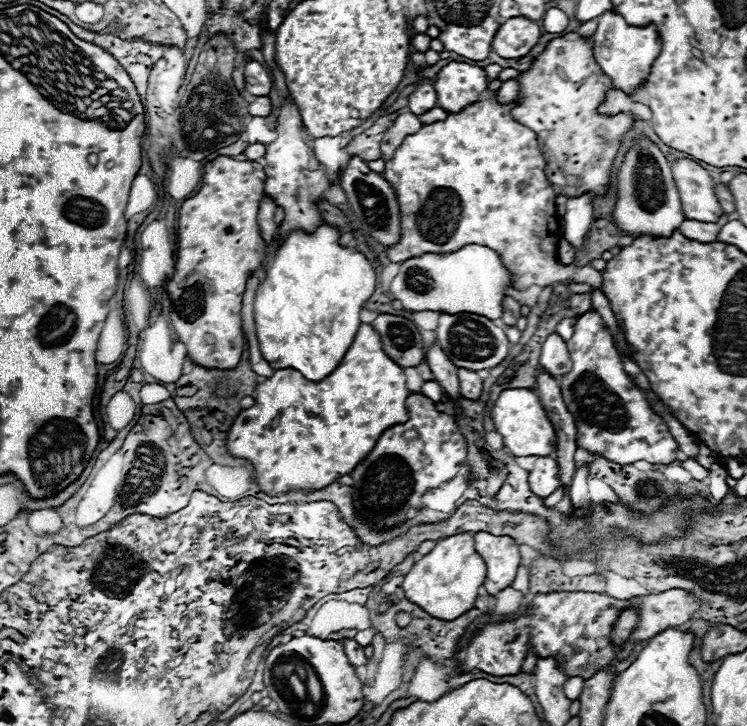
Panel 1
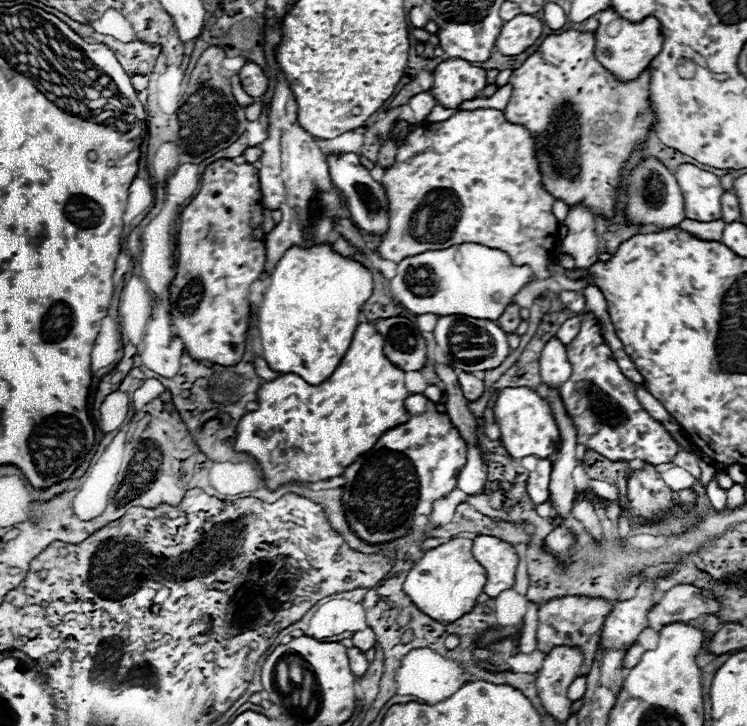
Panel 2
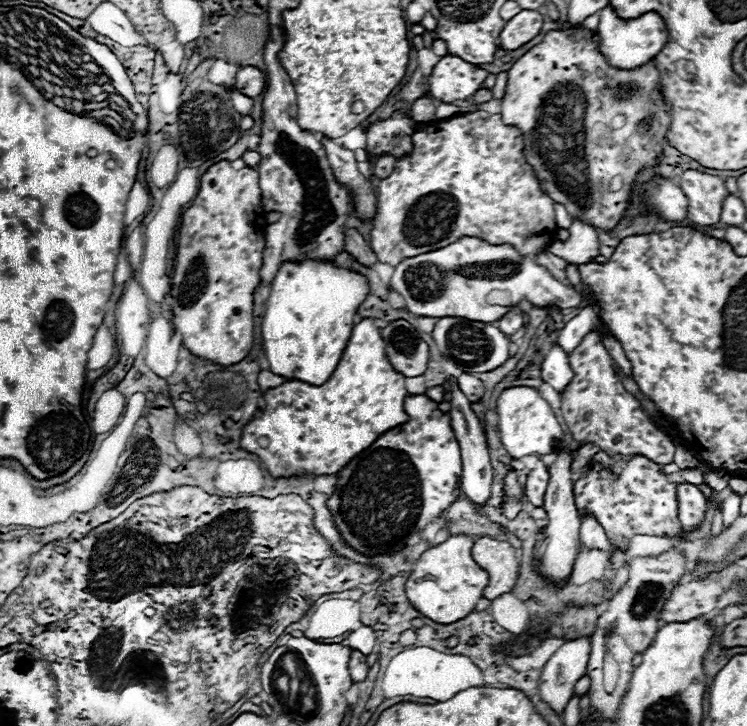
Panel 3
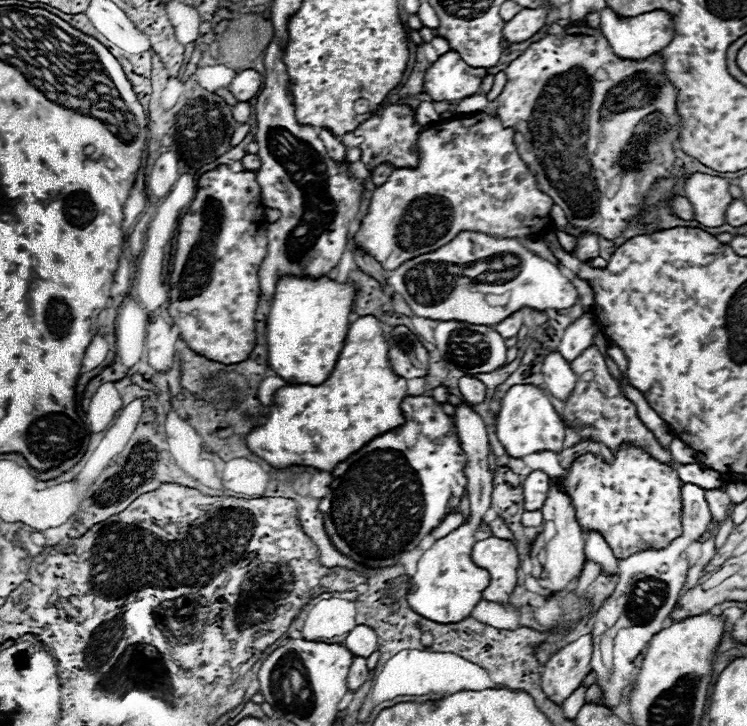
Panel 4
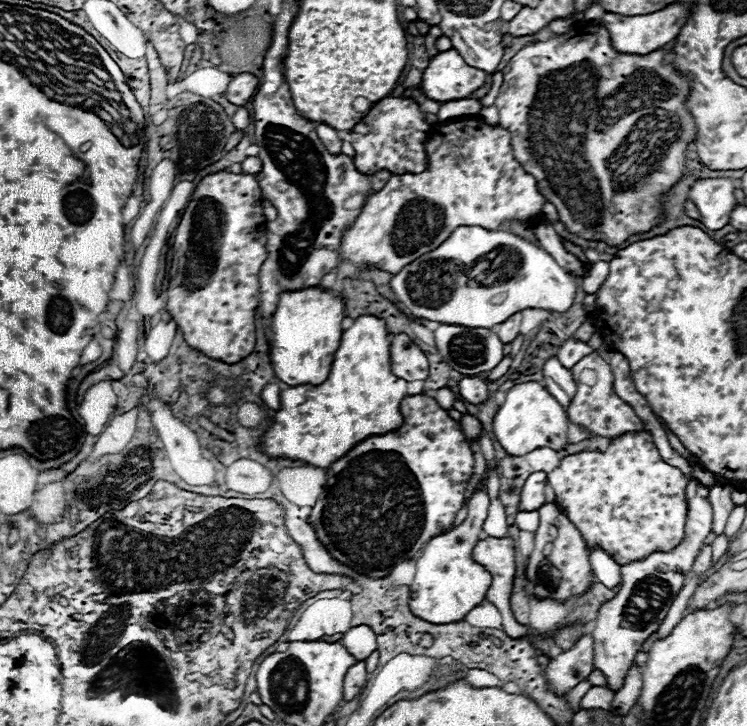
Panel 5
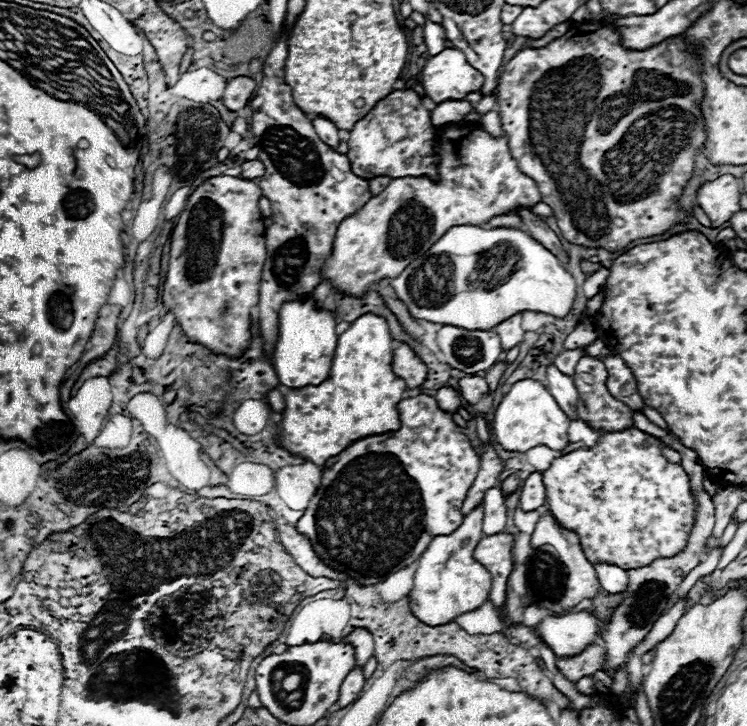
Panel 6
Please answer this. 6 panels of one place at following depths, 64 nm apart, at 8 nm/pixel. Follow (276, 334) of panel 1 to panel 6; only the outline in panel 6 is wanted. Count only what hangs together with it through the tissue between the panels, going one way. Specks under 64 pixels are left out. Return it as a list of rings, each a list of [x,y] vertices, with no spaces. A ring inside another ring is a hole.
[[[308,296],[286,302],[280,310],[280,326],[278,326],[278,344],[272,354],[272,364],[278,376],[278,382],[290,390],[304,388],[310,384],[320,384],[330,374],[332,356],[336,350],[338,336],[334,332],[336,318],[328,310],[314,310],[312,300]]]

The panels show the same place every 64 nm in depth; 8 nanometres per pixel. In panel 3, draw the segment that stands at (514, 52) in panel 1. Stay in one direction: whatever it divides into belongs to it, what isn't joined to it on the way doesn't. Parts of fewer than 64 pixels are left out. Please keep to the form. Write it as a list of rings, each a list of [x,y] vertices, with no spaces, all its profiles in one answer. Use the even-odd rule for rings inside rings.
[[[520,10],[512,20],[506,22],[504,30],[500,32],[500,44],[506,50],[516,50],[522,44],[530,42],[538,36],[542,28],[542,14],[536,10]]]

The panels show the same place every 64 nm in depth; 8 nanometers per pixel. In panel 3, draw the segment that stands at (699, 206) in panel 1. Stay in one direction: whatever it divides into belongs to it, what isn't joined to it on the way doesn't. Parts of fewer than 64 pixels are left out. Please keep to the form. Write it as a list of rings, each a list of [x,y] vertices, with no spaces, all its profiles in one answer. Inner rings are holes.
[[[686,170],[678,184],[688,198],[688,220],[702,226],[714,226],[720,222],[722,206],[728,198],[722,178],[698,170]]]

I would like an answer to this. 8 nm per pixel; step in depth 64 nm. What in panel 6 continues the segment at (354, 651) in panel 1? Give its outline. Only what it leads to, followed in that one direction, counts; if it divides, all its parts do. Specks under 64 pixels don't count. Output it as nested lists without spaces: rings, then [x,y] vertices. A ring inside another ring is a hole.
[[[354,668],[342,682],[340,686],[340,696],[338,702],[334,704],[334,710],[346,708],[348,704],[352,704],[356,700],[356,696],[360,696],[360,692],[364,690],[364,676],[362,676],[362,668]]]

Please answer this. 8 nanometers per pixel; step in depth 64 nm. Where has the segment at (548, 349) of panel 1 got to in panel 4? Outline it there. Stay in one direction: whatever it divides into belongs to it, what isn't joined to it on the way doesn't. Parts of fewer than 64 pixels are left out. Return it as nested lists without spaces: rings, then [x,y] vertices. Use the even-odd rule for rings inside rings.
[[[558,352],[546,356],[542,374],[544,374],[544,384],[548,386],[552,396],[556,396],[558,400],[566,400],[572,394],[572,388],[576,384],[576,374]]]

